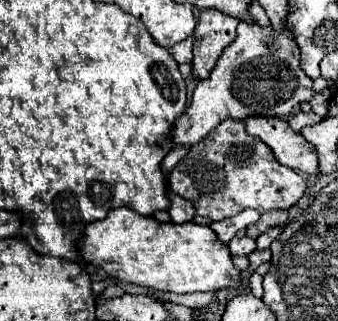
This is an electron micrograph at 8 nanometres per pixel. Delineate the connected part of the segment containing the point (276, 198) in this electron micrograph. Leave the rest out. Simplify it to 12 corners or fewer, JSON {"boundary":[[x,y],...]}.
{"boundary":[[243,121],[169,173],[213,221],[291,209],[307,189]]}

